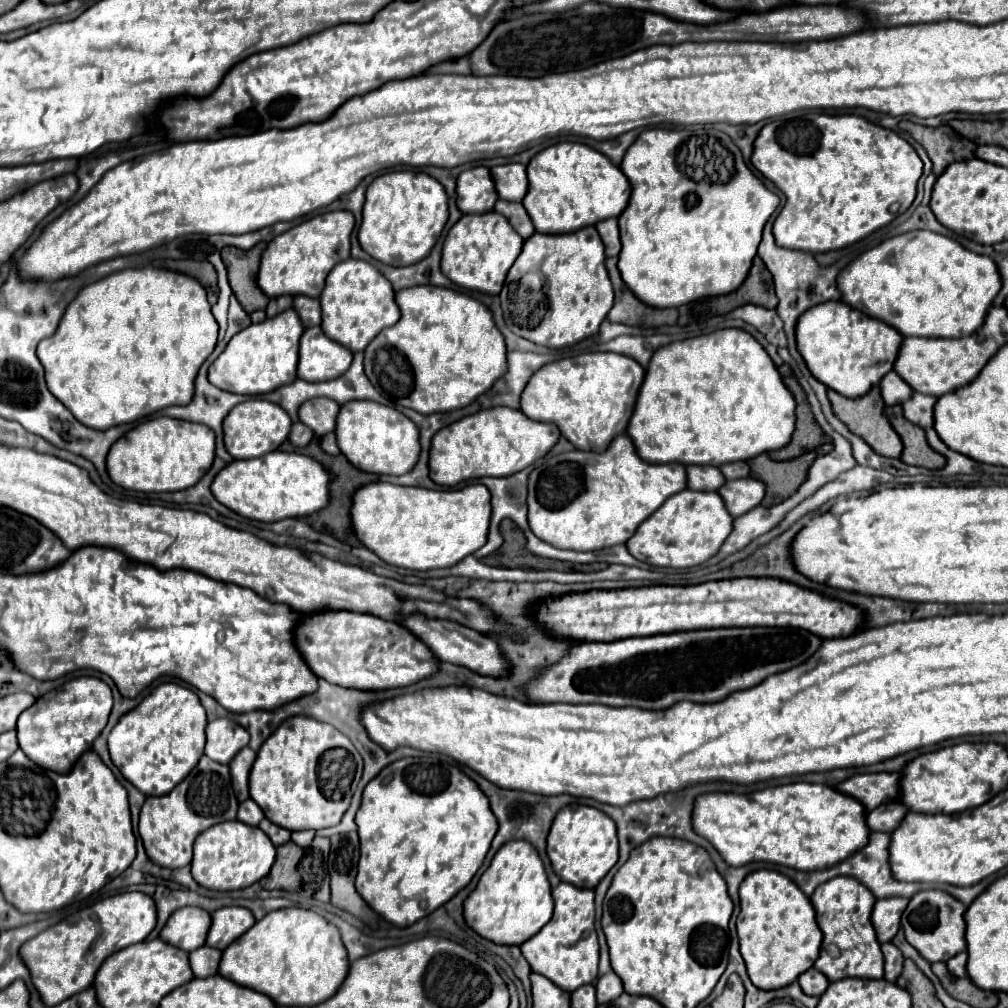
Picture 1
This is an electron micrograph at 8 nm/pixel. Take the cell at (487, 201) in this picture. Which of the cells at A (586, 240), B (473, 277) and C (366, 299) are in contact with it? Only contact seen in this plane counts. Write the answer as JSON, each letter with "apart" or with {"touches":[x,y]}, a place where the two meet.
{"A":"apart","B":{"touches":[478,213]},"C":"apart"}

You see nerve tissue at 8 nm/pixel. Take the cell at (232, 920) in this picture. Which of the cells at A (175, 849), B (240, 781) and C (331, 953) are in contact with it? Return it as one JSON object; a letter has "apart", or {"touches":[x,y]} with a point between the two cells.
{"A":"apart","B":"apart","C":{"touches":[241,934]}}

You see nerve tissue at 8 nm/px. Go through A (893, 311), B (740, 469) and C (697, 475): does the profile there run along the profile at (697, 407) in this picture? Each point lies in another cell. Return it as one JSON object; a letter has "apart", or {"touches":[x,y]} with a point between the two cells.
{"A":"apart","B":{"touches":[732,462]},"C":{"touches":[703,464]}}

